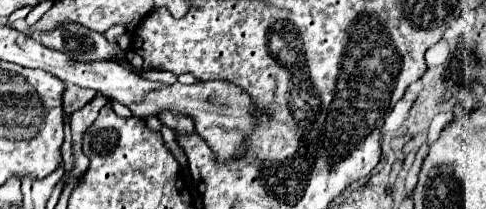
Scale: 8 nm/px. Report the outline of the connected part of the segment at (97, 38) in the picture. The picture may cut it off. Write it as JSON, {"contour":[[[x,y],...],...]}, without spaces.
{"contour":[[[63,22],[61,26],[57,26],[57,30],[41,32],[39,40],[77,62],[111,60],[115,56],[125,56],[117,46],[109,44],[103,34],[93,32],[77,22]]]}

